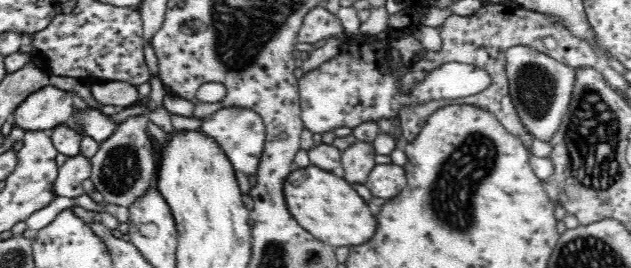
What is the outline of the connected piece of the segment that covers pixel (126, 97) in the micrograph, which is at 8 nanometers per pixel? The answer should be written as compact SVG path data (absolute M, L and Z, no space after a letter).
M92 81L93 97L101 104L129 108L142 99L136 85L125 81Z

